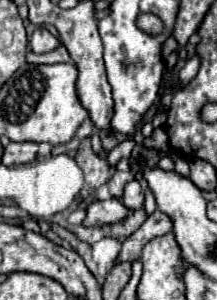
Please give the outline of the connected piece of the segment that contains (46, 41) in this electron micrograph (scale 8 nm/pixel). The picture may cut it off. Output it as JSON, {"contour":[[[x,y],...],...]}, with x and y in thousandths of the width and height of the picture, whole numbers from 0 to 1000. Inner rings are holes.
{"contour":[[[203,90],[194,97],[166,97],[147,110],[147,123],[138,123],[138,157],[147,157],[157,177],[230,177],[230,170],[267,163],[276,150],[286,143],[230,103],[212,103]]]}

